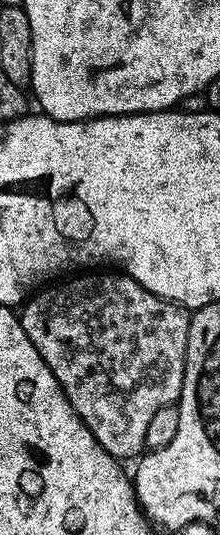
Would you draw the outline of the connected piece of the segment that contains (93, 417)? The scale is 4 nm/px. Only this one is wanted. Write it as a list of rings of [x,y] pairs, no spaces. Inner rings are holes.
[[[101,270],[96,274],[73,274],[60,282],[50,283],[48,286],[42,287],[36,294],[30,295],[24,301],[19,312],[19,319],[27,338],[39,350],[43,362],[47,362],[51,374],[55,374],[62,390],[65,391],[65,397],[71,402],[75,414],[91,430],[91,434],[97,439],[99,446],[103,446],[103,450],[107,450],[107,454],[114,456],[118,462],[126,462],[125,460],[129,459],[132,461],[142,455],[145,448],[145,439],[147,438],[147,426],[150,424],[153,415],[155,415],[155,410],[176,405],[177,400],[181,397],[183,374],[185,373],[185,355],[187,354],[189,318],[190,313],[182,308],[180,304],[175,304],[172,300],[164,300],[155,294],[151,294],[151,290],[147,290],[142,284],[135,282],[135,278],[126,276],[117,270]]]

